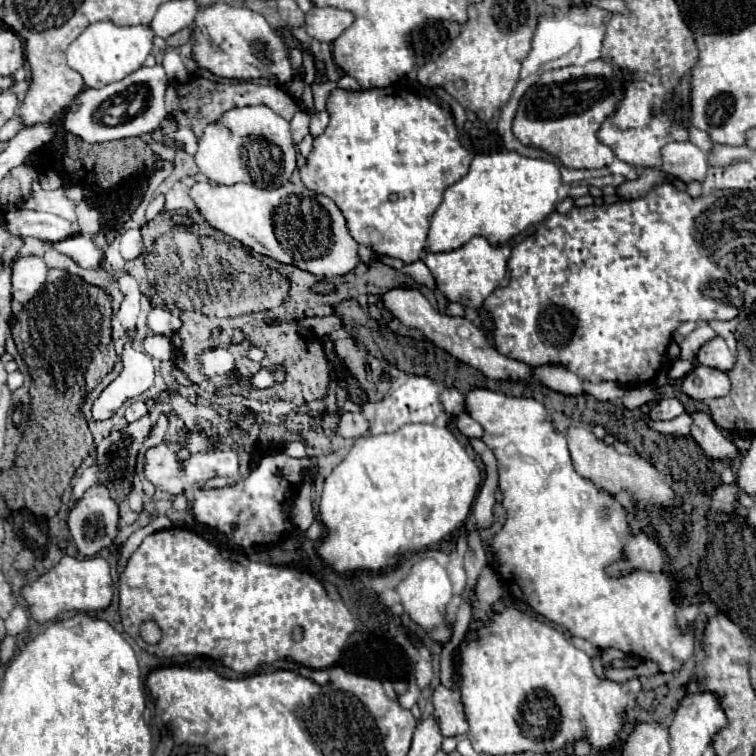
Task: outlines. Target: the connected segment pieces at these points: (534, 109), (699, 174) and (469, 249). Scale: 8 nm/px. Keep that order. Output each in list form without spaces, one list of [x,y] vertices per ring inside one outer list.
[[[604,59],[588,61],[586,65],[568,65],[562,69],[544,71],[540,75],[538,83],[532,85],[524,93],[522,101],[518,103],[518,111],[514,117],[514,135],[522,145],[542,149],[542,151],[550,153],[552,157],[558,157],[562,161],[562,165],[568,169],[608,167],[614,161],[614,153],[610,147],[606,147],[604,143],[600,143],[596,139],[596,131],[600,129],[602,121],[616,111],[618,101],[622,99],[622,87],[624,87],[624,81],[620,79],[618,69]]]
[[[674,141],[662,147],[662,167],[666,175],[672,175],[684,183],[700,181],[706,177],[706,155],[690,141]]]
[[[476,237],[462,245],[460,249],[448,253],[428,253],[424,263],[430,267],[438,289],[448,301],[460,303],[462,307],[480,309],[484,299],[498,287],[498,281],[504,279],[506,261],[510,257],[510,245],[492,247],[484,237]]]

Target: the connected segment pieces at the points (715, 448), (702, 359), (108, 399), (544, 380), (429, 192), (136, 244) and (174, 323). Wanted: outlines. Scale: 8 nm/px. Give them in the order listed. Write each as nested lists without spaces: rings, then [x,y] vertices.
[[[694,411],[690,413],[690,417],[692,417],[690,435],[696,439],[696,443],[704,449],[706,455],[710,455],[712,459],[720,459],[724,463],[732,463],[738,457],[736,445],[718,431],[708,413]]]
[[[714,337],[710,343],[704,343],[696,353],[696,359],[700,365],[714,367],[720,371],[730,371],[734,367],[734,355],[730,353],[722,337]]]
[[[124,345],[120,375],[96,397],[92,405],[92,417],[96,421],[110,419],[118,407],[136,395],[142,395],[154,381],[154,365],[148,353],[136,351],[132,345]]]
[[[560,365],[534,367],[534,379],[558,393],[566,393],[566,395],[582,393],[582,381],[572,371],[568,371],[566,367],[560,367]]]
[[[402,85],[358,93],[334,89],[328,99],[328,113],[330,125],[314,139],[314,149],[300,171],[302,183],[338,205],[350,235],[358,243],[402,263],[416,261],[426,247],[430,217],[440,205],[446,187],[462,179],[472,161],[472,153],[458,139],[452,113],[442,103],[412,93]]]
[[[126,229],[122,235],[120,235],[120,253],[124,259],[136,259],[140,257],[144,251],[142,247],[142,237],[140,237],[140,231],[138,229]]]
[[[152,307],[146,321],[148,321],[150,331],[160,333],[160,335],[172,335],[180,327],[180,319],[174,317],[170,311],[160,309],[160,307]]]

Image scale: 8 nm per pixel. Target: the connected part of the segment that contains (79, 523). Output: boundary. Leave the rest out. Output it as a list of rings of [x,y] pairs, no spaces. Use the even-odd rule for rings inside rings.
[[[92,485],[84,497],[70,509],[68,513],[68,527],[70,527],[70,535],[80,551],[80,555],[84,557],[92,557],[96,555],[100,549],[108,547],[116,533],[118,533],[118,503],[114,503],[114,499],[110,499],[110,491],[106,491],[106,487],[102,485]]]

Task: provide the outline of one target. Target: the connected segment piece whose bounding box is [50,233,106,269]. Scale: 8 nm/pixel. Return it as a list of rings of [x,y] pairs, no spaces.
[[[70,235],[70,239],[62,239],[58,243],[50,243],[58,253],[68,255],[74,263],[84,269],[104,269],[104,253],[94,245],[94,241],[86,235]]]

